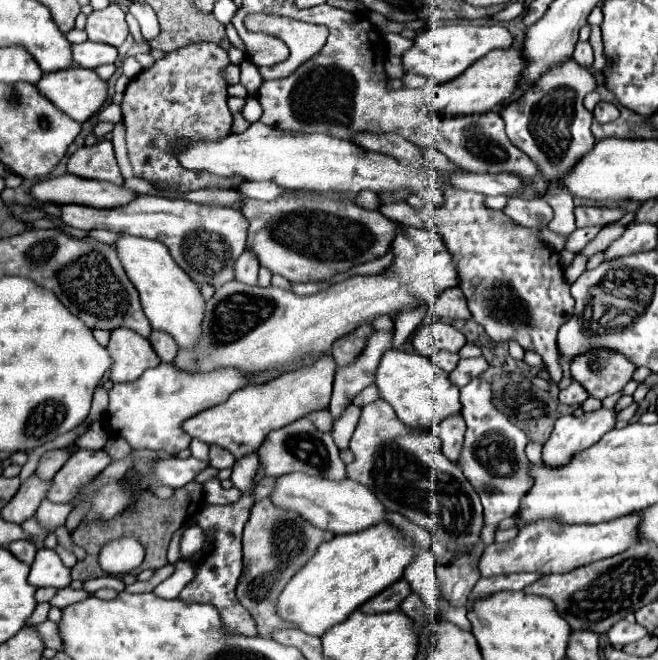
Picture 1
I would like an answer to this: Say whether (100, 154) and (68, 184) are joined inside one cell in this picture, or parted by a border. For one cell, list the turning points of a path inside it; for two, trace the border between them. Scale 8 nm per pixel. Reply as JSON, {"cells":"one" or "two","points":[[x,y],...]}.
{"cells":"two","points":[[69,174],[76,175],[77,177],[83,179],[94,179],[98,182],[109,182],[119,187],[124,186]]}

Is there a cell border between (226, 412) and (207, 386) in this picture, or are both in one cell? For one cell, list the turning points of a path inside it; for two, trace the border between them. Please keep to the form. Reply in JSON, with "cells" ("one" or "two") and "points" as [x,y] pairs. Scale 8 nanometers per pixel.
{"cells":"two","points":[[185,423],[193,415],[224,403],[235,391],[249,386],[251,382]]}

